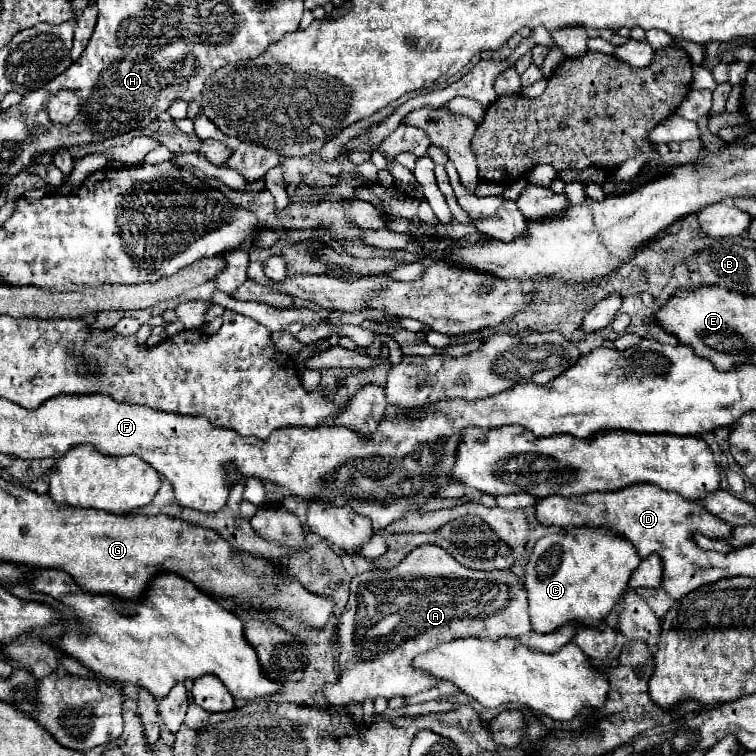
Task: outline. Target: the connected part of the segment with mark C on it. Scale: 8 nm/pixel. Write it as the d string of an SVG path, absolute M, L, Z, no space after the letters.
M578 530L540 538L526 564L530 618L536 632L554 632L568 622L596 626L624 594L630 574L640 564L636 548L608 530Z

